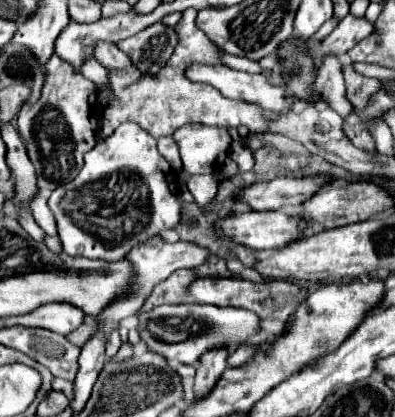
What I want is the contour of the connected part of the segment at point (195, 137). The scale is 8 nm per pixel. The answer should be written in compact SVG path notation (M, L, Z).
M182 126L174 132L180 146L180 156L186 174L216 172L226 160L228 146L232 142L226 128L212 126Z

